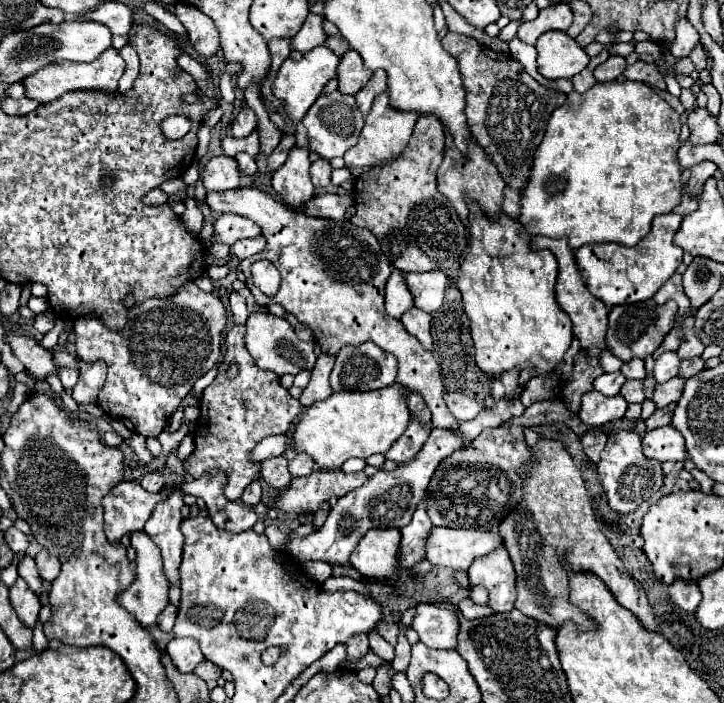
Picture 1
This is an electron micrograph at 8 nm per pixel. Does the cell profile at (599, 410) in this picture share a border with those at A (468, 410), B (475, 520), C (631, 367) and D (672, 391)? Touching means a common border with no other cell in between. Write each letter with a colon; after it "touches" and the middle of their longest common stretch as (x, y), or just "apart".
A: apart
B: touches (584, 424)
C: apart
D: apart

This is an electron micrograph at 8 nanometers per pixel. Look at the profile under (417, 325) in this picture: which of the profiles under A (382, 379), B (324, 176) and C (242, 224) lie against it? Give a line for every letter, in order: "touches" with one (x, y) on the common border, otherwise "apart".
A: apart
B: apart
C: apart

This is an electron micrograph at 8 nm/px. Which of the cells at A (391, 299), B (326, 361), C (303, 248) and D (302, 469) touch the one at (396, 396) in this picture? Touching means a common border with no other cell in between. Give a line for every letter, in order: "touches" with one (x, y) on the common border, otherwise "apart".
A: apart
B: touches (317, 401)
C: touches (403, 385)
D: touches (309, 456)

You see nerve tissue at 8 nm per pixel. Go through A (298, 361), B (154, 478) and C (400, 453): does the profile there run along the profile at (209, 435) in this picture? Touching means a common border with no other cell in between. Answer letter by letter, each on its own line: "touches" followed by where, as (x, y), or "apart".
A: touches (252, 356)
B: apart
C: apart

